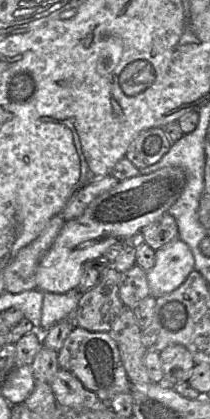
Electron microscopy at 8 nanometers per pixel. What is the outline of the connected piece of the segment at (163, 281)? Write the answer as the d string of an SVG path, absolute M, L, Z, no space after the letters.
M180 239L155 250L155 264L147 272L150 296L158 298L177 289L194 270L194 257Z

